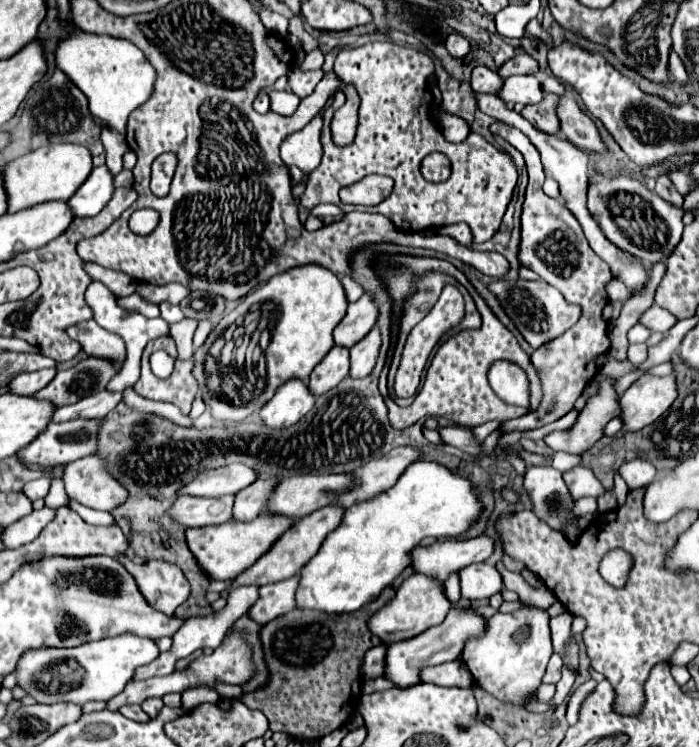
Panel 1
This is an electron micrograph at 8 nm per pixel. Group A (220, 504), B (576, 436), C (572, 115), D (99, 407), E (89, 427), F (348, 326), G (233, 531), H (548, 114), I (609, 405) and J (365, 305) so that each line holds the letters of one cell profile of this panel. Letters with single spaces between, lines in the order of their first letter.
A
B I
C
D
E
F J
G
H

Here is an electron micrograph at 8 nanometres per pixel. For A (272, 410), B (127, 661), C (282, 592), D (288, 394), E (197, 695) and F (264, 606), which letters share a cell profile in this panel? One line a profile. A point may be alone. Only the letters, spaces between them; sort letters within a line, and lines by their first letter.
A D
B
C F
E

